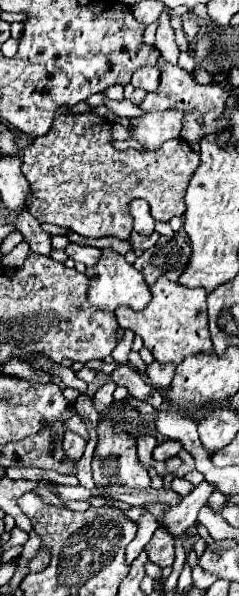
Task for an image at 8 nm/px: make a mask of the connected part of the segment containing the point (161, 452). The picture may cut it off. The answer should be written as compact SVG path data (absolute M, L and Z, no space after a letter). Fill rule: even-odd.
M169 441L169 443L163 443L163 445L157 445L153 449L153 459L155 461L167 461L171 457L175 457L183 447L179 445L179 441Z

